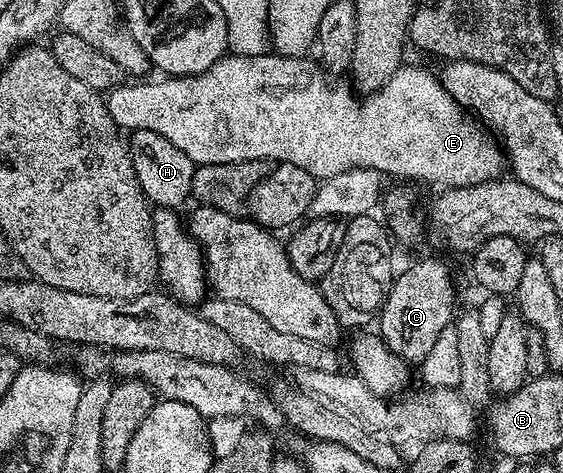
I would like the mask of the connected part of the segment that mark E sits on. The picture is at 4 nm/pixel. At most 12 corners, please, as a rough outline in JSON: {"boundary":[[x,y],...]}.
{"boundary":[[308,57],[107,92],[197,165],[473,187],[501,144],[424,67],[359,103]]}

